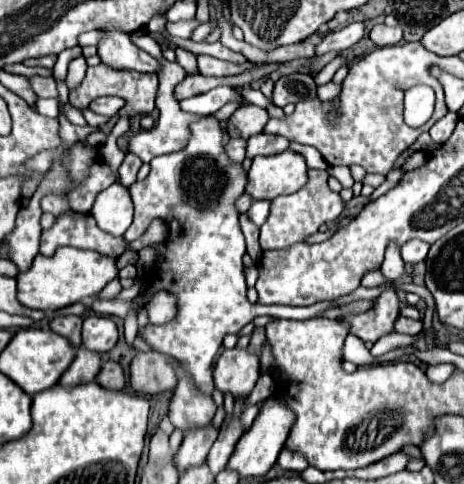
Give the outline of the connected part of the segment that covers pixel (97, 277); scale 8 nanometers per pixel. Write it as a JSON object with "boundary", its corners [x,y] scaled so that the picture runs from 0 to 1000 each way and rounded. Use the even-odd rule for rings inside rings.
{"boundary":[[[131,512],[123,517],[123,525],[114,525],[114,533],[80,525],[71,550],[63,554],[63,566],[45,566],[45,574],[37,574],[41,583],[37,616],[58,636],[119,645],[162,624],[205,616],[244,574],[252,574],[252,566],[256,566],[252,533],[244,529],[175,512]]]}

